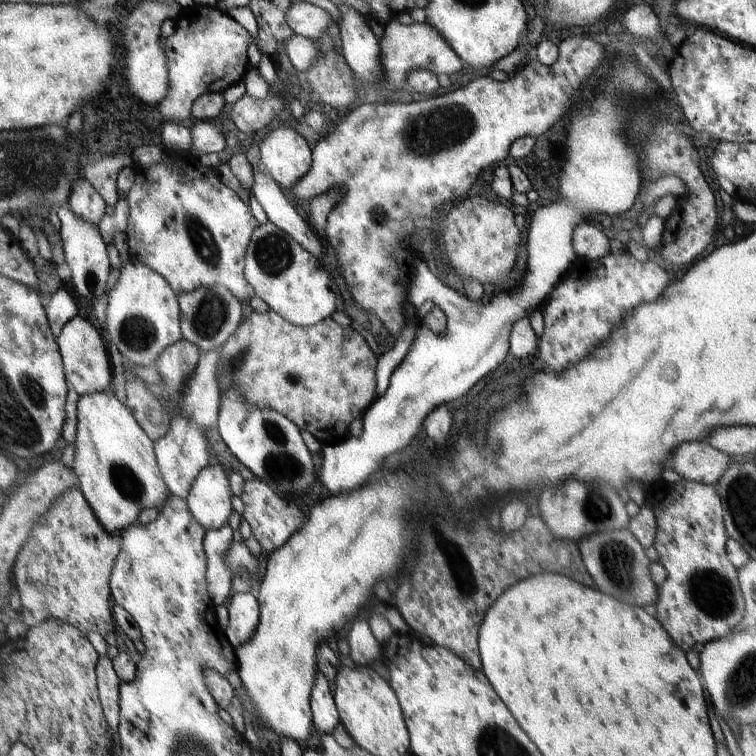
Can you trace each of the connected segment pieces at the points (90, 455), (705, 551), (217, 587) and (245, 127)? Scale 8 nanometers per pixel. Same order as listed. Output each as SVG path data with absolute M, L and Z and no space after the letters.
M92 393L79 397L77 402L77 435L76 435L76 462L73 471L79 478L79 489L84 498L95 512L100 526L105 531L122 532L127 526L137 522L139 514L144 509L162 508L170 498L170 492L161 477L161 472L153 449L154 441L142 430L139 422L112 393Z
M680 479L677 483L668 482L654 482L651 484L652 488L652 512L655 512L657 528L657 537L655 538L655 543L653 546L656 548L660 559L660 564L666 569L667 578L659 588L657 589L658 598L655 602L656 620L660 621L660 624L664 627L664 630L671 636L671 639L685 652L691 648L694 644L706 644L711 640L718 640L719 638L724 638L732 633L732 630L736 628L736 625L743 619L743 614L745 613L745 600L743 597L743 592L739 583L739 576L737 573L737 568L728 560L727 552L725 549L725 540L729 537L727 535L724 523L723 523L723 504L716 491L716 486L712 485L702 485L696 481L691 481L688 479Z
M226 523L222 528L205 531L203 545L207 556L207 591L211 601L226 605L232 595L231 580L233 574L227 565L227 553L234 542L232 528Z
M245 94L231 106L230 118L232 118L234 124L236 124L242 132L254 133L256 130L267 126L274 116L279 113L279 110L285 103L286 98L281 97L279 94L270 94L265 100L256 100Z

